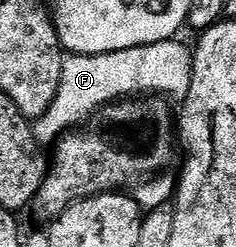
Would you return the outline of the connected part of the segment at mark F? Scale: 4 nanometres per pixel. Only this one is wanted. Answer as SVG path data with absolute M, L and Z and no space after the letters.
M176 39L101 55L65 54L58 93L50 109L35 120L36 140L42 145L55 144L65 133L87 124L105 105L129 97L156 96L183 101L191 80L192 51Z

